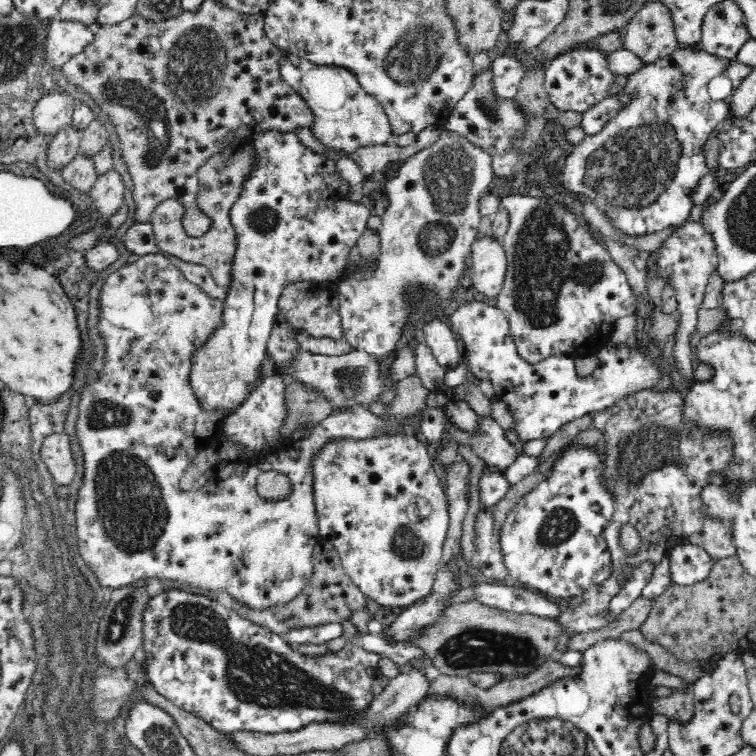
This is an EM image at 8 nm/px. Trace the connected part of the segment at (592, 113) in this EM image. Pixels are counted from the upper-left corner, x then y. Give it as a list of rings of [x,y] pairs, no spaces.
[[[623,93],[602,100],[600,104],[583,113],[581,128],[588,135],[599,134],[614,120],[614,117],[630,106],[630,102],[631,98]]]

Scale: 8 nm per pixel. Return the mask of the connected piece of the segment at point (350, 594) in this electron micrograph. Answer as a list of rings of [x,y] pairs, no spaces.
[[[331,543],[329,545],[320,544],[316,548],[314,563],[316,574],[312,579],[310,588],[304,590],[304,594],[300,594],[300,598],[296,598],[286,609],[264,610],[263,613],[252,613],[247,611],[244,606],[236,603],[234,603],[232,609],[244,614],[244,616],[248,616],[248,619],[252,620],[256,625],[268,628],[274,634],[279,635],[288,634],[291,630],[318,628],[318,626],[326,626],[326,624],[350,621],[354,612],[366,610],[367,603],[364,594],[361,594],[361,591],[346,575],[340,555]]]

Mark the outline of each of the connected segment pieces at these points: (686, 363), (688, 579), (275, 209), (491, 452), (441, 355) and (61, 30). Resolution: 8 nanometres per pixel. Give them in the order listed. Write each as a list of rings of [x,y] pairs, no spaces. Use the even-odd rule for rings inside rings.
[[[687,221],[658,250],[659,274],[662,276],[668,275],[673,287],[677,289],[677,308],[681,312],[681,321],[677,332],[679,339],[673,348],[675,364],[681,378],[689,379],[693,377],[695,371],[692,370],[692,360],[690,359],[692,345],[688,341],[688,334],[693,332],[697,326],[699,310],[702,306],[702,300],[704,300],[704,290],[706,290],[708,278],[712,276],[714,270],[717,270],[717,251],[715,250],[713,237],[706,232],[702,224]]]
[[[679,546],[672,549],[668,556],[670,579],[678,585],[692,585],[707,578],[714,563],[715,560],[705,548]]]
[[[268,131],[264,134],[255,136],[257,142],[259,142],[258,149],[262,151],[264,155],[263,165],[256,170],[255,177],[251,181],[247,182],[246,190],[240,195],[238,201],[231,208],[231,221],[238,234],[239,249],[235,256],[235,280],[234,284],[227,289],[228,296],[225,300],[225,323],[223,328],[211,338],[210,345],[206,346],[198,357],[195,358],[194,377],[192,377],[192,383],[195,384],[195,390],[198,392],[211,406],[227,406],[229,410],[232,410],[232,406],[236,406],[242,398],[244,398],[245,387],[249,384],[249,380],[252,380],[252,376],[256,374],[256,366],[260,364],[260,360],[264,358],[264,350],[267,350],[267,343],[270,340],[271,330],[276,324],[278,318],[276,312],[276,302],[278,296],[280,296],[280,286],[284,282],[288,282],[289,279],[316,279],[320,281],[338,281],[346,274],[351,253],[354,252],[358,246],[360,238],[365,234],[366,218],[370,211],[368,206],[364,202],[352,202],[348,200],[346,196],[350,196],[352,192],[352,186],[350,182],[346,182],[340,172],[338,172],[338,166],[336,166],[338,159],[332,158],[331,153],[327,151],[313,150],[307,144],[302,143],[292,132],[280,133],[279,131]]]
[[[481,419],[483,426],[483,436],[474,437],[472,433],[456,428],[454,425],[447,425],[447,432],[453,432],[453,437],[461,443],[471,443],[473,450],[481,458],[487,458],[489,462],[495,462],[500,468],[506,470],[515,464],[516,459],[522,454],[516,444],[506,438],[505,428],[496,421]],[[519,454],[519,455],[518,455]]]
[[[438,319],[426,323],[423,331],[425,344],[435,356],[437,363],[451,373],[460,362],[456,334],[451,327]]]
[[[54,18],[47,36],[47,56],[54,62],[55,68],[63,66],[72,55],[78,54],[82,48],[90,44],[100,26],[97,18],[90,20],[90,23]]]

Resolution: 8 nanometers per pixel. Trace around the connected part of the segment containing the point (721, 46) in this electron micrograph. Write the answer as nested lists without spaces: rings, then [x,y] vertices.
[[[734,1],[717,2],[706,10],[700,24],[700,41],[706,52],[733,58],[748,38],[744,15]]]

